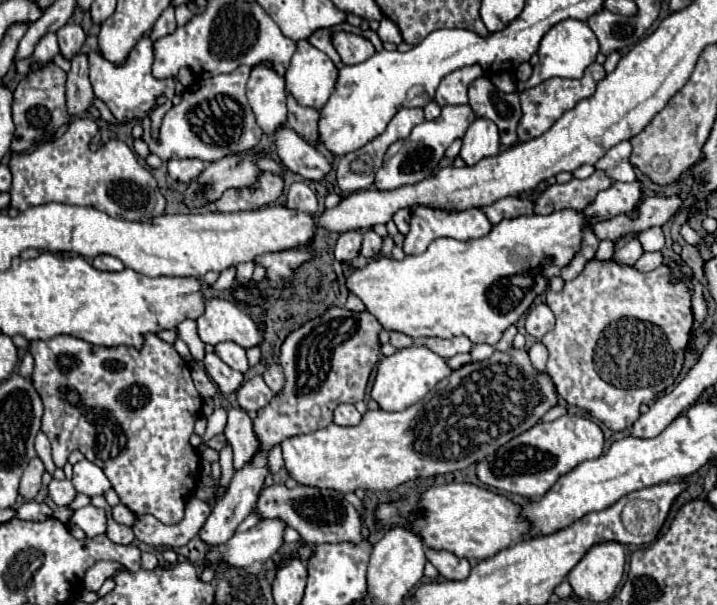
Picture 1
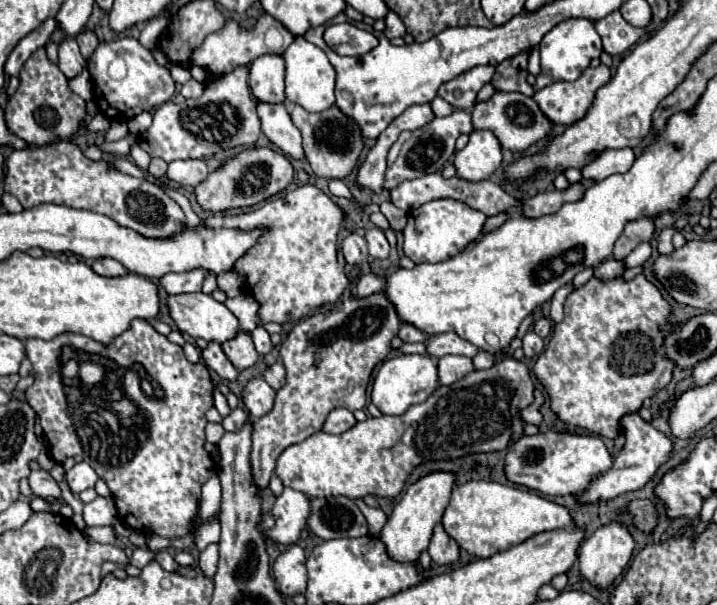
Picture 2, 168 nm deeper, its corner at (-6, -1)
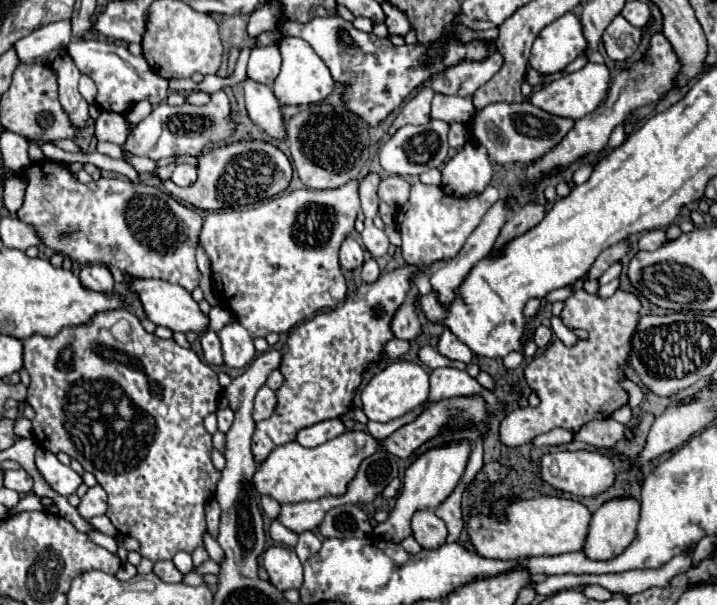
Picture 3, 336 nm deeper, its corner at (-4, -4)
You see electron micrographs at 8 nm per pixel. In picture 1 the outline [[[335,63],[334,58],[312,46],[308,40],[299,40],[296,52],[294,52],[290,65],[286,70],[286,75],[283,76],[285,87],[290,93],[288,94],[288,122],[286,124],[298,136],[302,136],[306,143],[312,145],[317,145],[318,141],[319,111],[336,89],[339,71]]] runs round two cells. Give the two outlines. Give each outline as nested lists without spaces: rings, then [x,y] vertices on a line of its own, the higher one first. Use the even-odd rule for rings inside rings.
[[[299,40],[286,75],[283,76],[287,91],[294,96],[298,104],[320,111],[336,89],[339,71],[335,63],[334,58],[312,46],[308,40]]]
[[[288,94],[288,126],[298,134],[302,136],[306,143],[317,145],[318,141],[318,122],[319,111],[302,106],[298,104],[292,94]]]

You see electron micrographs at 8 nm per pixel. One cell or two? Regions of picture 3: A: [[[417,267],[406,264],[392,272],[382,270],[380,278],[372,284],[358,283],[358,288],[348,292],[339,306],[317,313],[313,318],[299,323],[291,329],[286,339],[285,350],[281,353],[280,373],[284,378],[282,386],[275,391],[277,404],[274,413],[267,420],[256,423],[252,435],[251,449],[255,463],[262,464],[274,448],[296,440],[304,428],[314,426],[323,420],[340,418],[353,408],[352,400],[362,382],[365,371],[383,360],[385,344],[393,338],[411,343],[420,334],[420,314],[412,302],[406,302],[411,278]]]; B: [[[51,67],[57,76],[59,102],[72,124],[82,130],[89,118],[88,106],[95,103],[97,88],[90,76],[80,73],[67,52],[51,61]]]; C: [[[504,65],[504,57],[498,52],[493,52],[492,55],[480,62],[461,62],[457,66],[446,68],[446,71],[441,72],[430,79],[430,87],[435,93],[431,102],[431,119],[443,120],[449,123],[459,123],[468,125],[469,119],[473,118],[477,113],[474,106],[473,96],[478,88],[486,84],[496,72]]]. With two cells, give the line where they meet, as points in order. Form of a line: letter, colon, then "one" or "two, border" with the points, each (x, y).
A: two, border (406, 302), (395, 312), (392, 319), (391, 327), (395, 337)
B: two, border (83, 75), (79, 78), (78, 90), (89, 104)
C: two, border (435, 94), (441, 93), (470, 97)

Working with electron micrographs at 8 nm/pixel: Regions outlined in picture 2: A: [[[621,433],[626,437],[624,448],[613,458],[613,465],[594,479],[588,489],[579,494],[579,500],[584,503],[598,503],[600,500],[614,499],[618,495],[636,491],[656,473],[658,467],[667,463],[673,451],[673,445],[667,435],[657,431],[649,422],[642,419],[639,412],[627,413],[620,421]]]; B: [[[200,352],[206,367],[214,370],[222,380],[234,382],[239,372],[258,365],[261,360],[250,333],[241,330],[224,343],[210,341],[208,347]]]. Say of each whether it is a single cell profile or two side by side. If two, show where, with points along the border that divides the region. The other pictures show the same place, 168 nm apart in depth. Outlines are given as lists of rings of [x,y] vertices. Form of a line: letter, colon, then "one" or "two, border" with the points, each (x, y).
A: one
B: two, border (221, 344), (223, 353), (238, 372)

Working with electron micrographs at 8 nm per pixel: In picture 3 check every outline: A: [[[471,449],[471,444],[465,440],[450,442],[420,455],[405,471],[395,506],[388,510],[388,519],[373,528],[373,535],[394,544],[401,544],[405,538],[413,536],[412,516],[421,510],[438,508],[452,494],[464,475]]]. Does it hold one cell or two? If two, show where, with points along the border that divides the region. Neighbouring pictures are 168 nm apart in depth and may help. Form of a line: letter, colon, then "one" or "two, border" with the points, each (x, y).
A: one

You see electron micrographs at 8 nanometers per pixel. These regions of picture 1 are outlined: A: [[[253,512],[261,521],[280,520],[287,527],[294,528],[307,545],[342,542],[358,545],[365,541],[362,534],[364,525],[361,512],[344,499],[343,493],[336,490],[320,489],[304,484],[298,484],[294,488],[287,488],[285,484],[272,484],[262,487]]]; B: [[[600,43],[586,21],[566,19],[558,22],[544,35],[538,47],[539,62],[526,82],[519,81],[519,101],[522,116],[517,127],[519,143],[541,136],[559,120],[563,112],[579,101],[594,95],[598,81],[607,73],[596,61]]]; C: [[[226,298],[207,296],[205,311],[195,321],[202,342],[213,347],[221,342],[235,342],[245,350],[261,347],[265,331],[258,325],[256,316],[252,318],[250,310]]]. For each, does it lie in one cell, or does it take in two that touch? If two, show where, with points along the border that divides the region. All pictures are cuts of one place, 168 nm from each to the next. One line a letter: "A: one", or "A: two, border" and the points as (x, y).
A: one
B: two, border (594, 62), (578, 78), (554, 76), (519, 91)
C: one

